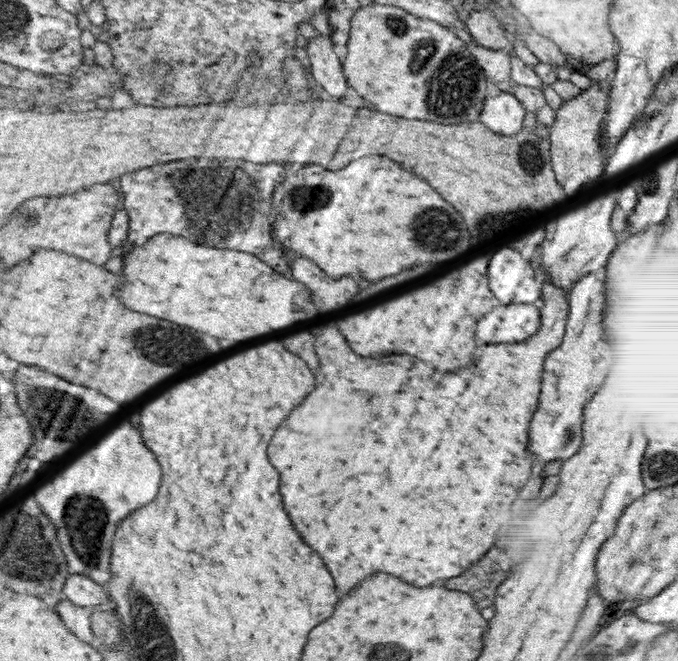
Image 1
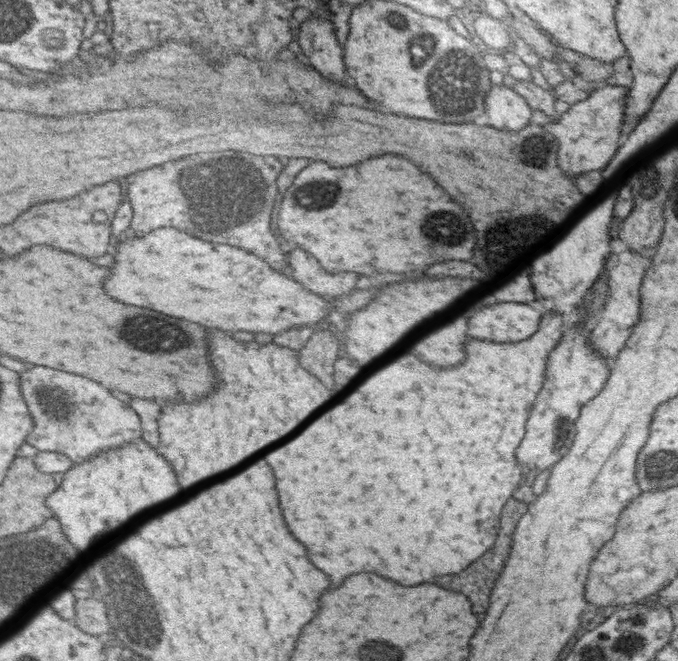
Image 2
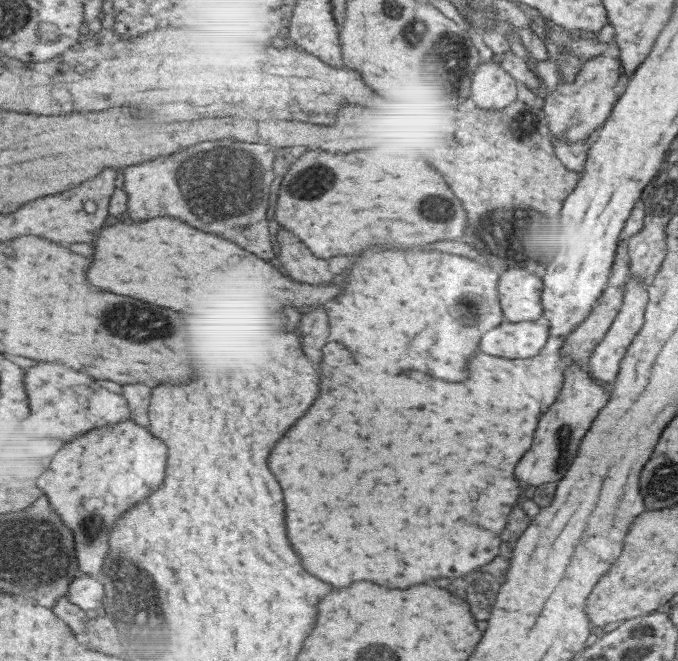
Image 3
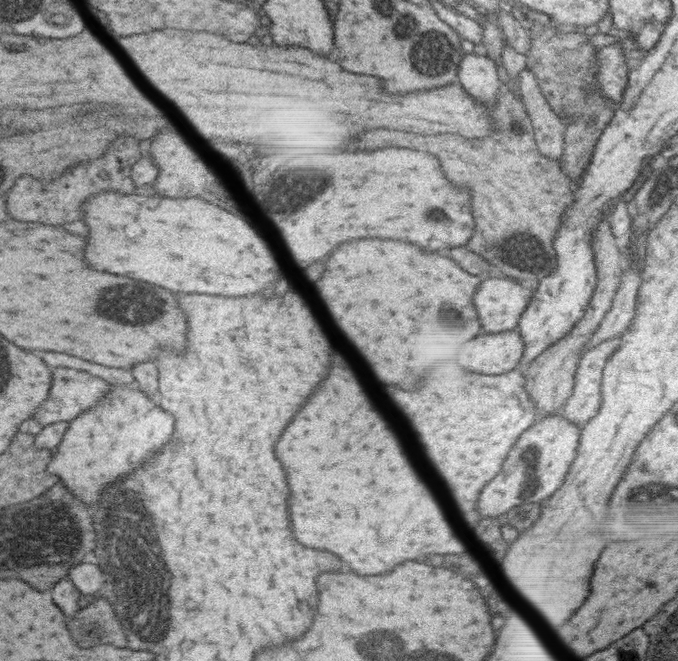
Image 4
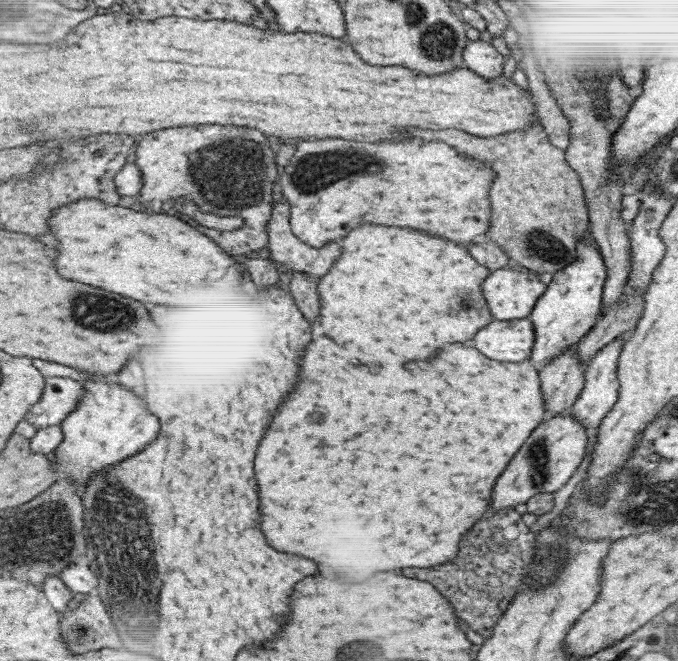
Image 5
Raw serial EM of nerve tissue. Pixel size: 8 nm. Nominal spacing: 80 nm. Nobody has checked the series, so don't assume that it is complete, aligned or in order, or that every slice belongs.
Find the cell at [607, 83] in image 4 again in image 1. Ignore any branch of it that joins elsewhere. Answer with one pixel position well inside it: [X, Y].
[578, 151]

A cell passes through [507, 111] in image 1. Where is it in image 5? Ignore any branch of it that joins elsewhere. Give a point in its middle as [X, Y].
[483, 58]

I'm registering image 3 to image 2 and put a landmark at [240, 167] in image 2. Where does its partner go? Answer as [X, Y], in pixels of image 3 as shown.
[235, 159]

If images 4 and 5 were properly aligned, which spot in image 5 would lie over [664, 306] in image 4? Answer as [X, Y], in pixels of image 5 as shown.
[675, 298]

